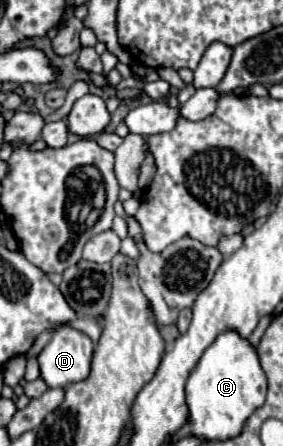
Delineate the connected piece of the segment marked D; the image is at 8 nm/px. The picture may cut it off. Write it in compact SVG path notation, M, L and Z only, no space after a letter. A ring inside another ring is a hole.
M60 325L38 355L40 377L48 387L66 387L66 383L84 381L90 373L92 353L94 343L86 333Z

